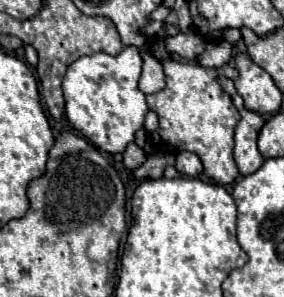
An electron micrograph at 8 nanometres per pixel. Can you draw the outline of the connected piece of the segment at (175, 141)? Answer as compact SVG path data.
M172 57L162 61L166 73L166 87L146 97L148 107L158 113L160 125L156 133L172 151L192 151L204 165L204 175L218 185L230 185L238 177L236 163L232 159L234 129L240 121L240 113L232 99L222 91L216 81L218 73L234 79L234 67L224 65L220 69L200 67L194 61L176 61Z

